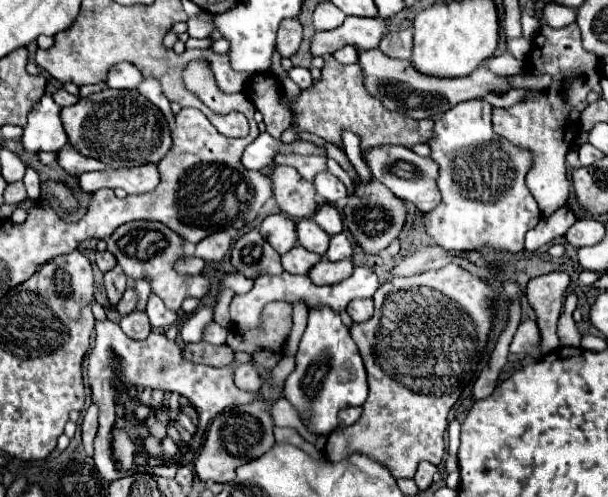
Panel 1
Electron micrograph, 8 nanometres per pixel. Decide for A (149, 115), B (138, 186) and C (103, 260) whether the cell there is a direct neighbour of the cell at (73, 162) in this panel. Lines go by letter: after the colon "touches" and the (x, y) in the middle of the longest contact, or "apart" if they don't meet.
A: touches (88, 155)
B: touches (91, 171)
C: apart

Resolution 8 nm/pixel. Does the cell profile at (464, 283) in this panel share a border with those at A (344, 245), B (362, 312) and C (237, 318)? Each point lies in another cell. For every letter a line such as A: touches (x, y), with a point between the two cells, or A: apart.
A: apart
B: touches (372, 314)
C: touches (376, 290)

